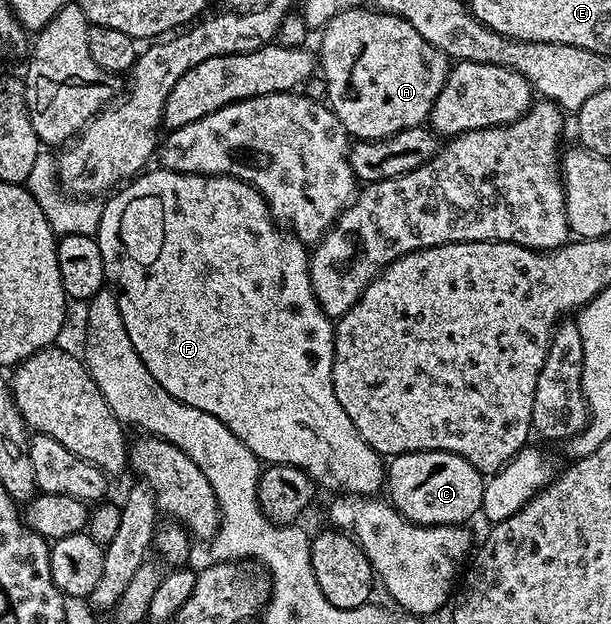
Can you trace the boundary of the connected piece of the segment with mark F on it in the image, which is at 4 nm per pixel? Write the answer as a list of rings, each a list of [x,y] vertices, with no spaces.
[[[154,168],[123,184],[113,194],[115,197],[103,204],[100,227],[96,234],[100,255],[104,259],[104,275],[112,286],[114,296],[118,298],[124,331],[128,331],[128,339],[132,339],[132,347],[136,347],[136,355],[140,355],[144,367],[152,371],[152,379],[156,379],[156,383],[160,383],[160,387],[164,387],[164,391],[168,391],[168,395],[180,403],[208,411],[208,415],[224,423],[224,427],[228,427],[228,431],[232,431],[240,443],[254,452],[259,462],[296,467],[302,473],[309,473],[315,486],[322,488],[323,485],[331,489],[334,495],[377,494],[377,489],[383,488],[386,479],[384,461],[363,439],[360,431],[352,427],[352,419],[348,419],[344,407],[340,407],[340,399],[336,399],[336,391],[332,387],[335,322],[322,312],[312,291],[307,246],[274,220],[270,206],[248,183],[235,177],[208,177],[205,173],[173,173],[170,169]]]

